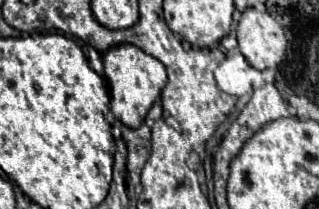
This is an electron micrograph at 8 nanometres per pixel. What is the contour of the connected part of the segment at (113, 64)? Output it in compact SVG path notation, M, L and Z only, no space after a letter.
M118 44L112 46L108 52L104 52L104 76L110 82L110 110L114 118L118 118L122 124L130 128L138 128L150 110L150 106L158 100L160 90L166 84L166 68L164 64L140 50L138 46L132 44Z

